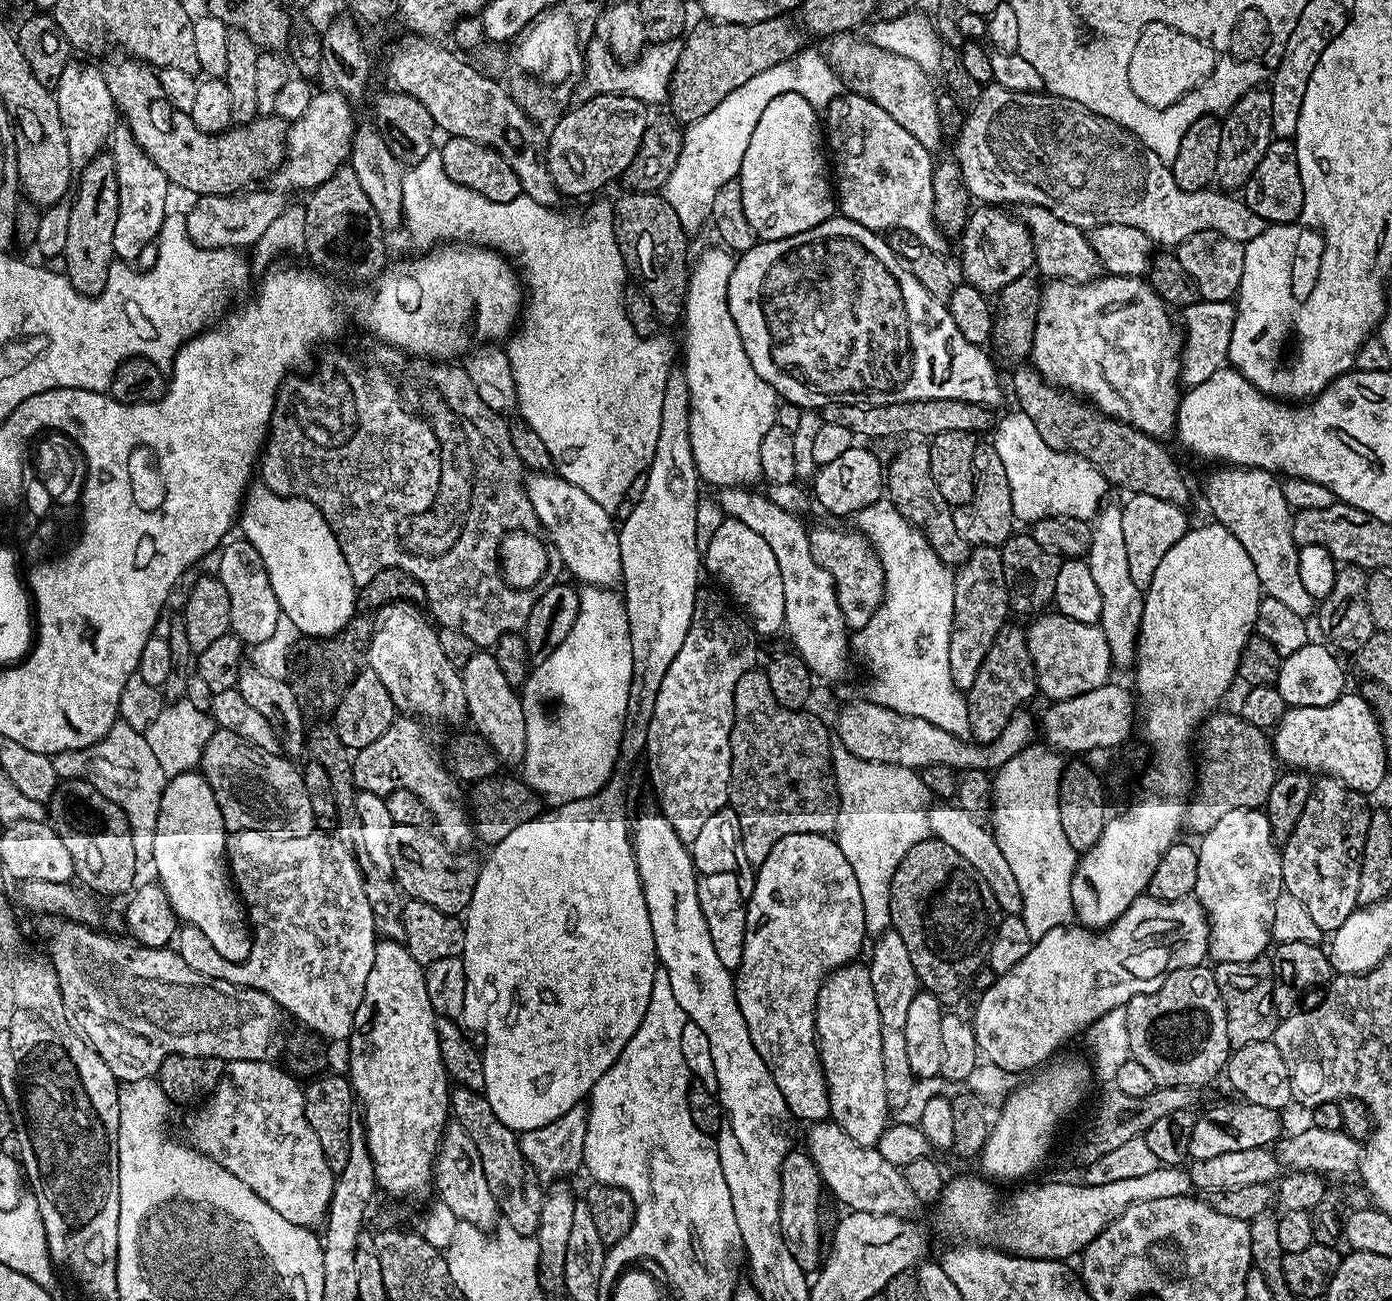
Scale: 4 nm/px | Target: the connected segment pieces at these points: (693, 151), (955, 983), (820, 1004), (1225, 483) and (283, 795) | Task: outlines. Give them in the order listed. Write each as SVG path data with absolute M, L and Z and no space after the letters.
M804 50L791 60L778 62L778 66L770 66L770 70L762 70L762 74L754 74L750 82L738 86L738 90L730 90L730 94L726 94L710 114L706 114L706 118L687 125L683 129L684 145L682 154L678 156L678 166L674 166L674 174L670 174L662 189L664 200L670 202L674 214L678 214L678 222L682 222L682 230L695 234L711 221L714 194L718 194L726 182L739 177L754 128L762 117L762 110L774 98L787 92L800 92L813 107L824 110L838 94L836 80L837 73L821 53L819 56L816 52Z
M935 838L918 842L918 846L913 846L910 849L910 854L906 854L906 858L902 858L902 862L894 870L894 878L890 882L890 918L892 919L892 928L900 935L902 942L906 942L906 950L910 950L910 962L914 962L914 970L918 974L923 991L937 996L940 999L940 1003L945 1006L956 1006L956 1003L963 998L964 991L968 988L968 983L975 978L976 971L980 967L982 969L985 967L994 931L992 915L997 915L997 912L996 899L986 882L986 878L982 878L982 874L978 874L978 870L974 870L974 866L970 866L970 862L966 862L966 858L962 858L962 854L958 854L958 850L954 850L954 846L946 846L946 842Z
M853 962L844 965L843 968L837 968L820 987L820 993L816 999L816 1038L820 1050L820 1061L824 1067L824 1081L828 1084L828 1101L832 1107L831 1119L838 1126L842 1126L842 1130L846 1130L846 1134L850 1134L850 1138L854 1138L858 1146L876 1148L884 1129L890 1124L890 1109L886 1102L886 1070L882 1066L882 1018L878 1014L878 998L874 998L874 982L870 980L870 970L863 963Z
M1239 466L1221 467L1221 472L1216 472L1208 480L1208 485L1204 488L1204 496L1208 499L1208 508L1212 511L1211 519L1220 524L1250 554L1250 562L1254 562L1254 570L1258 574L1260 591L1264 596L1278 598L1289 610L1294 610L1294 614L1305 618L1311 617L1317 611L1318 601L1302 586L1302 578L1298 578L1298 545L1294 542L1292 534L1293 509L1290 508L1283 497L1283 490L1278 483L1277 477L1264 468L1242 468Z
M217 730L206 742L198 768L206 782L210 782L214 798L218 798L224 826L229 833L262 830L278 838L306 838L306 834L317 831L303 771L295 768L289 757L274 753L266 748L256 748L238 734L223 730Z

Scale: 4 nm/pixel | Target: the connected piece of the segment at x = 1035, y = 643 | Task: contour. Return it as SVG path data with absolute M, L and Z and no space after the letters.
M1040 614L1035 617L1032 625L1026 628L1026 643L1028 652L1032 656L1032 665L1036 671L1036 686L1039 695L1049 696L1049 701L1074 698L1076 695L1085 694L1086 691L1097 690L1109 683L1108 671L1113 671L1112 655L1103 630L1094 624L1074 622L1074 618L1066 618L1059 614Z

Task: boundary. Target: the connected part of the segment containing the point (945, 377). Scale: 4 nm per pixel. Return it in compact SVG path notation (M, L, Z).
M836 214L831 220L792 237L760 240L750 250L739 253L734 274L730 274L728 305L730 318L734 318L734 326L738 326L742 346L746 346L746 358L750 358L750 366L754 366L757 374L776 391L777 397L796 404L800 409L822 410L827 404L871 406L905 404L911 400L957 400L980 404L983 408L992 410L1000 400L1000 380L996 377L995 366L992 365L993 357L988 357L981 345L966 342L966 338L958 334L958 326L954 326L954 318L950 318L947 307L930 294L926 294L922 282L914 278L914 274L897 256L891 243L883 235L871 232L858 222L847 220L842 214Z

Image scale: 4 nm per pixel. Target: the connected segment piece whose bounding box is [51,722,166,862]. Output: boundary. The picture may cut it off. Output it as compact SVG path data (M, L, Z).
M118 722L98 742L82 750L59 752L51 759L54 772L61 781L73 779L90 782L98 794L110 798L110 802L118 805L131 831L137 861L151 861L154 854L154 830L158 826L158 810L166 777L145 733L134 730L134 726Z

